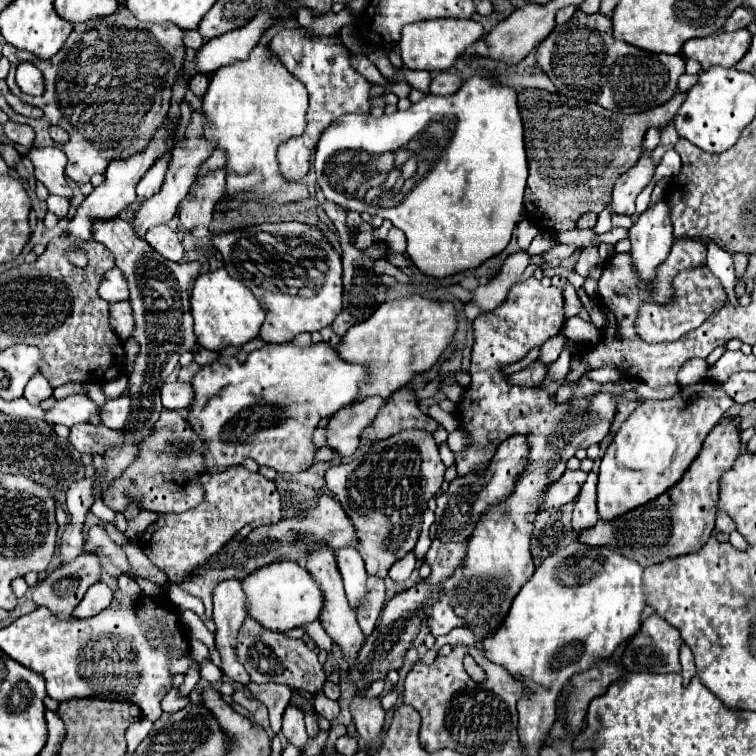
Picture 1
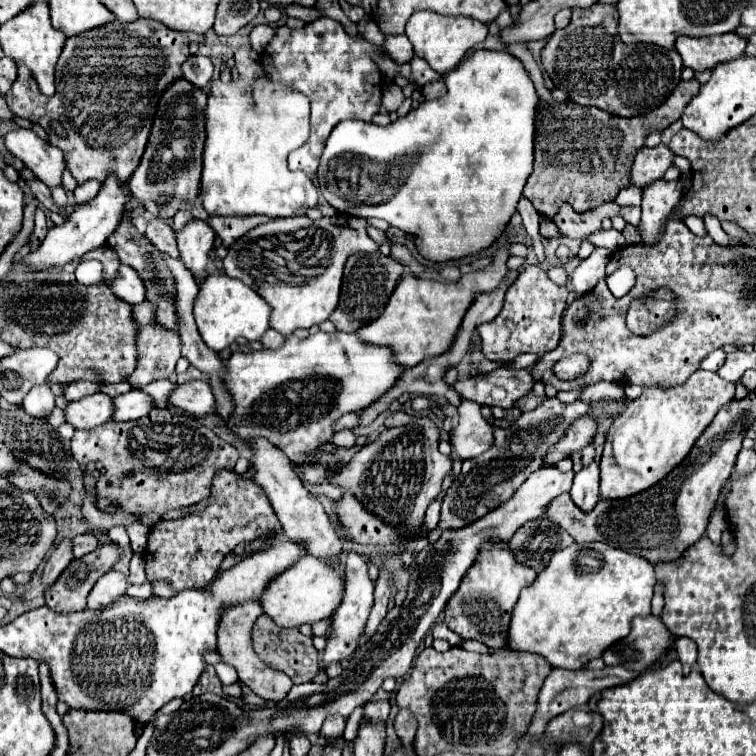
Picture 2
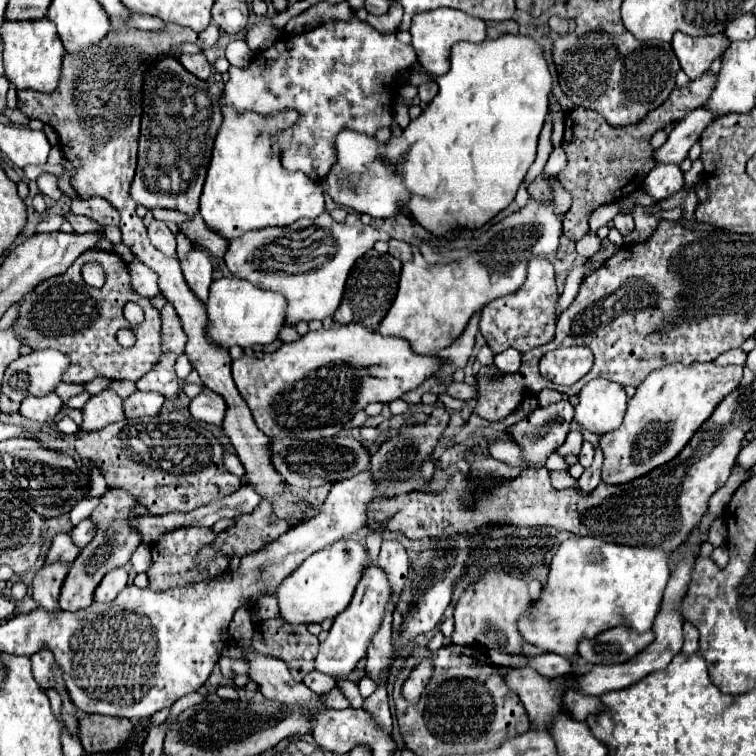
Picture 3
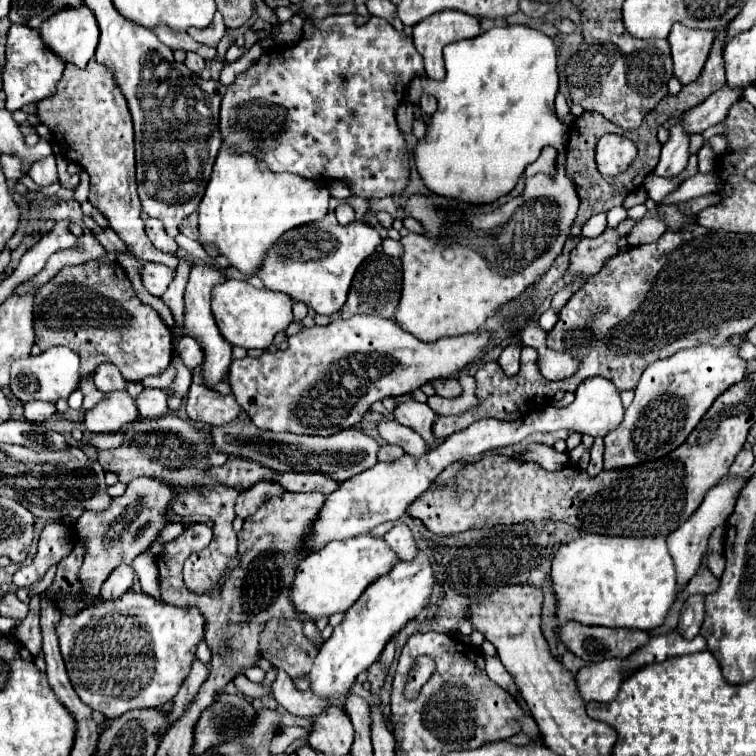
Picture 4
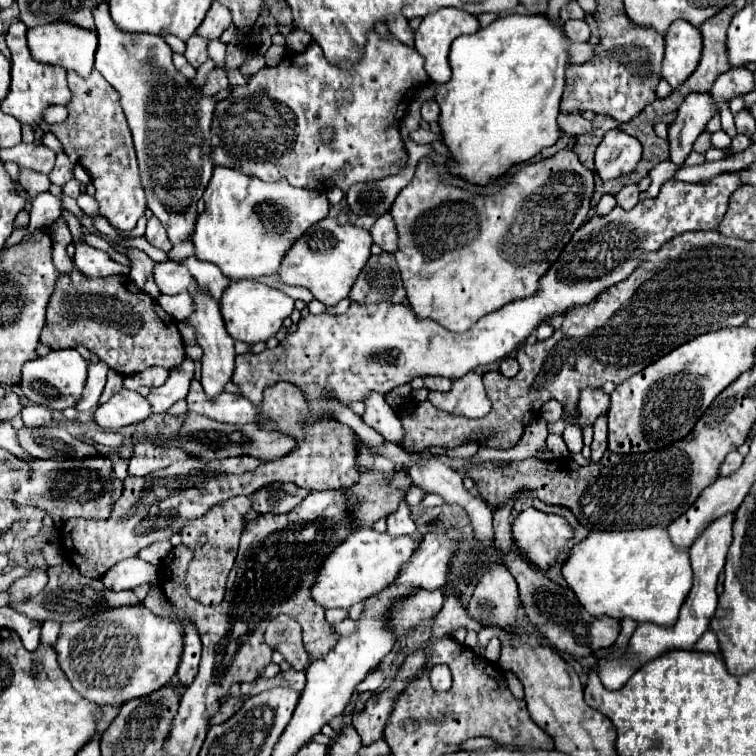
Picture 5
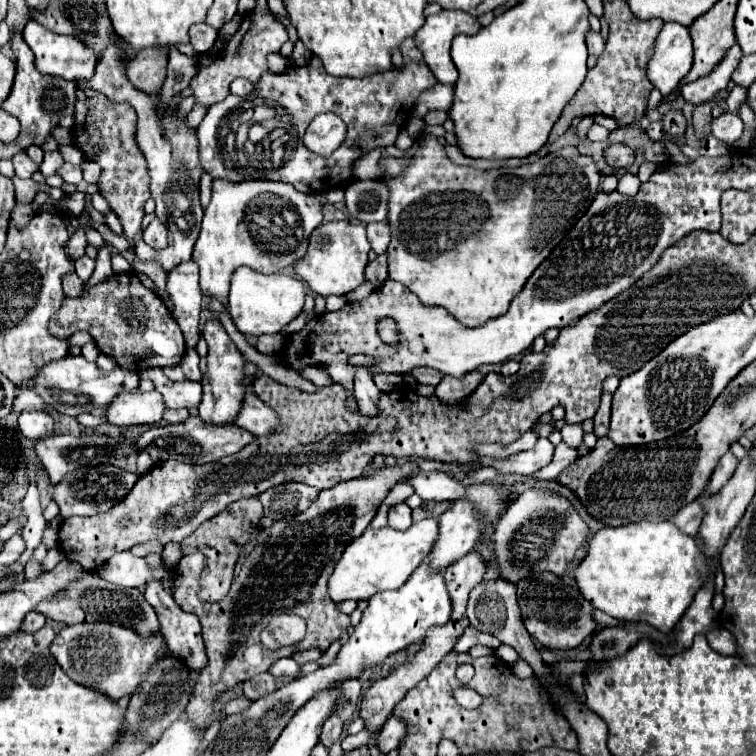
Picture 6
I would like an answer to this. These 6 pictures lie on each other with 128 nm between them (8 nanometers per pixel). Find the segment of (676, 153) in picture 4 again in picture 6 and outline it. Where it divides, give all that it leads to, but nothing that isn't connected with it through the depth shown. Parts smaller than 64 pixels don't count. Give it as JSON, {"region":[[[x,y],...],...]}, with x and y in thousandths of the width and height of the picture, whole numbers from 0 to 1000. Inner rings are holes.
{"region":[[[974,58],[974,61],[968,61],[963,66],[963,71],[958,74],[958,79],[942,93],[942,98],[937,98],[937,101],[915,108],[915,111],[902,114],[902,130],[907,135],[913,135],[915,140],[939,135],[952,119],[958,119],[963,114],[968,95],[979,85],[979,77],[981,77],[981,66]]]}

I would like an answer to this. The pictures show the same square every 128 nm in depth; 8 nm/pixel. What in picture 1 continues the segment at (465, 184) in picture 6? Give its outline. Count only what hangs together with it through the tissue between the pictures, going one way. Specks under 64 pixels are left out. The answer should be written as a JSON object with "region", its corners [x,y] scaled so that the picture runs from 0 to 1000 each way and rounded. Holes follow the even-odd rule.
{"region":[[[550,389],[503,402],[503,407],[497,407],[481,429],[463,434],[444,460],[452,476],[460,476],[463,481],[481,481],[487,487],[489,503],[476,508],[476,526],[471,526],[471,532],[489,524],[503,524],[511,529],[548,497],[569,489],[587,460],[598,452],[603,431],[603,410],[598,402],[569,399]]]}

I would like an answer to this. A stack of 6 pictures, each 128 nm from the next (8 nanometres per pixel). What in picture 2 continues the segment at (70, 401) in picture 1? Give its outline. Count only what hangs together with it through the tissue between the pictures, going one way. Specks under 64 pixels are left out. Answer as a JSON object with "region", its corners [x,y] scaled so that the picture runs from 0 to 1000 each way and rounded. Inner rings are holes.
{"region":[[[135,519],[106,526],[101,532],[90,532],[90,537],[85,540],[87,558],[98,566],[124,566],[140,561],[146,558],[148,545],[148,526]]]}

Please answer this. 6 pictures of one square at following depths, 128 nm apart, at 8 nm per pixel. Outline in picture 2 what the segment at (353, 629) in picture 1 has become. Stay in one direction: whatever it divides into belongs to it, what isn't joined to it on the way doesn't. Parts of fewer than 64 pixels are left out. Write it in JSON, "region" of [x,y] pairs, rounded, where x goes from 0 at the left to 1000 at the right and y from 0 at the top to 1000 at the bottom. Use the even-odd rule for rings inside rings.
{"region":[[[339,582],[328,590],[336,598],[336,606],[333,606],[333,614],[339,619],[336,635],[341,643],[349,646],[362,677],[368,680],[368,688],[373,690],[378,712],[392,714],[392,720],[402,720],[402,725],[407,725],[410,735],[423,735],[429,741],[439,741],[439,738],[450,735],[452,717],[444,709],[444,704],[439,701],[439,693],[437,693],[437,685],[431,685],[429,669],[397,638],[384,608],[376,603],[376,598],[370,598],[365,590],[354,587],[354,582]]]}

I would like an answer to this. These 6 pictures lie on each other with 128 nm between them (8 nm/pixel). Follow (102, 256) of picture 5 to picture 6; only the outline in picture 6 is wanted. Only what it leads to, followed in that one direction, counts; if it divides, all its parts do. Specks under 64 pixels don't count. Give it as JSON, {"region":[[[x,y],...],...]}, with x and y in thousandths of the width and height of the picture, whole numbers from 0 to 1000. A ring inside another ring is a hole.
{"region":[[[111,336],[108,341],[101,344],[101,362],[103,362],[108,370],[116,373],[116,368],[122,365],[122,360],[124,360],[124,344],[122,344],[119,339]]]}

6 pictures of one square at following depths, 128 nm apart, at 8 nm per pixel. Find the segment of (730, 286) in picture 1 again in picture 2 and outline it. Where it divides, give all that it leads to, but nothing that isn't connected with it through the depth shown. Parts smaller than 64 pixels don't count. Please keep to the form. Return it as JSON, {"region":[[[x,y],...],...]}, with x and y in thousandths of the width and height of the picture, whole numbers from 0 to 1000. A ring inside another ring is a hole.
{"region":[[[909,286],[903,294],[922,312],[931,313],[935,311],[930,290],[921,286]]]}

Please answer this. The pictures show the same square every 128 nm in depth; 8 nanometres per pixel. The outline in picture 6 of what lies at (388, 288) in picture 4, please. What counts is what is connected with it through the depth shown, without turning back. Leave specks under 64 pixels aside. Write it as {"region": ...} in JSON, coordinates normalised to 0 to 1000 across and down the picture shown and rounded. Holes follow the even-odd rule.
{"region":[[[511,336],[495,341],[492,347],[487,347],[484,352],[484,370],[492,376],[492,381],[503,381],[511,370],[513,370],[513,347],[511,347]]]}

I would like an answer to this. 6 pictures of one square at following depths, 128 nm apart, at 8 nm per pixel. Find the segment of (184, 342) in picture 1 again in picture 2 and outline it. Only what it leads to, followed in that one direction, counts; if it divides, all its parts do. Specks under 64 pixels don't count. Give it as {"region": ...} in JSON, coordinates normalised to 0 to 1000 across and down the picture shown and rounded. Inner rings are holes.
{"region":[[[169,286],[156,296],[153,307],[148,307],[148,312],[143,312],[143,325],[153,331],[153,336],[156,336],[156,341],[159,341],[161,349],[175,352],[183,360],[183,365],[190,370],[193,397],[206,407],[204,426],[206,429],[217,429],[217,431],[228,434],[230,439],[235,439],[235,415],[233,415],[233,405],[230,405],[233,378],[230,378],[230,370],[228,370],[228,360],[225,360],[225,354],[217,347],[217,339],[198,323],[198,317],[190,310],[185,310],[175,299],[175,294],[172,294]]]}

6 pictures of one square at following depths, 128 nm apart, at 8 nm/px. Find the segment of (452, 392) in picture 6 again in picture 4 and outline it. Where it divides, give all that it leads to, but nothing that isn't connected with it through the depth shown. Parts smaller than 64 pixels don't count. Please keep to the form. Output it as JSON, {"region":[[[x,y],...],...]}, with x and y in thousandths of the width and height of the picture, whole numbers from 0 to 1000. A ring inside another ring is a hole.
{"region":[[[619,492],[608,495],[608,508],[614,513],[611,524],[606,526],[585,526],[585,524],[569,524],[566,526],[566,537],[574,542],[574,548],[579,550],[601,550],[601,548],[614,548],[616,542],[627,540],[632,534],[632,526],[627,521],[630,508],[627,508],[627,497],[622,497]]]}

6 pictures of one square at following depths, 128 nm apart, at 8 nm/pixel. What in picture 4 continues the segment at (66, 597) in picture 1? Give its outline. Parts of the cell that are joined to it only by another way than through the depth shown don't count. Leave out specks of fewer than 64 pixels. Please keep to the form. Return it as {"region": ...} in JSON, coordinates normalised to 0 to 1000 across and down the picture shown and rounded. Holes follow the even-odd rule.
{"region":[[[180,632],[169,640],[159,659],[148,659],[148,667],[138,677],[111,677],[98,696],[98,706],[114,722],[114,735],[103,757],[103,767],[111,775],[111,788],[130,788],[135,770],[143,759],[159,749],[172,746],[183,733],[201,722],[209,704],[220,696],[217,680],[225,675],[230,648],[204,632]]]}

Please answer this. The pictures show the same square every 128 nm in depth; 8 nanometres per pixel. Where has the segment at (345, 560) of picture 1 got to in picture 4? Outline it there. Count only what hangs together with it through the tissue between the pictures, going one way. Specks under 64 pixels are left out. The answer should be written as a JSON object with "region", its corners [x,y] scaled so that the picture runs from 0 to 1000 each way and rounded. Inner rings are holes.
{"region":[[[553,730],[545,743],[526,743],[524,749],[519,749],[519,757],[513,757],[513,762],[503,762],[497,772],[489,772],[487,783],[481,783],[481,788],[476,788],[476,794],[471,794],[471,799],[460,804],[455,820],[423,854],[423,862],[410,886],[410,913],[418,921],[429,921],[442,929],[452,926],[452,921],[458,923],[474,892],[495,878],[505,865],[511,849],[529,831],[534,831],[561,804],[561,799],[566,799],[571,775],[571,751],[561,730]]]}

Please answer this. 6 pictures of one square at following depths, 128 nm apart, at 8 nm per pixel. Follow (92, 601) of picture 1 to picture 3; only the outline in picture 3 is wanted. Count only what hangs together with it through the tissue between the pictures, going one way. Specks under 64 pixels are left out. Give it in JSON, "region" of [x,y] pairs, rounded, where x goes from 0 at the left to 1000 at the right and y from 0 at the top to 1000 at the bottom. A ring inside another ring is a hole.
{"region":[[[153,751],[138,762],[124,783],[124,796],[148,796],[169,775],[167,751]]]}

